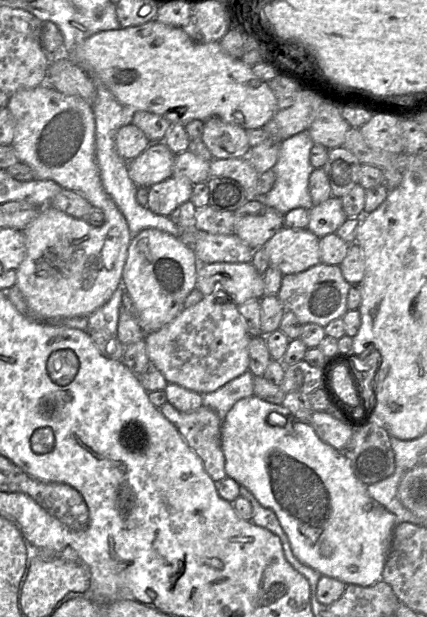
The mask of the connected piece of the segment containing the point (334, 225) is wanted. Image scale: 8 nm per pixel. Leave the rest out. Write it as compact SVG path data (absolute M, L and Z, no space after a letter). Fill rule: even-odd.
M331 196L326 201L313 205L309 209L308 229L321 238L335 233L347 218L341 199Z

